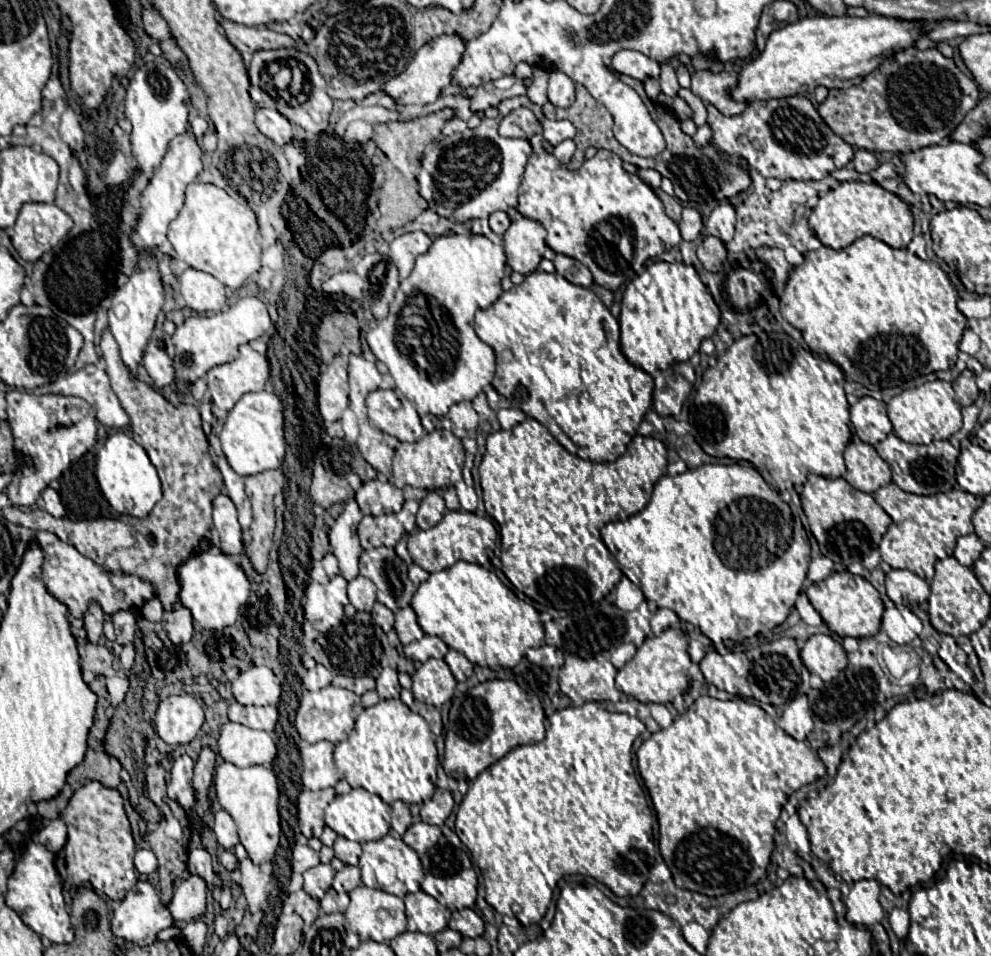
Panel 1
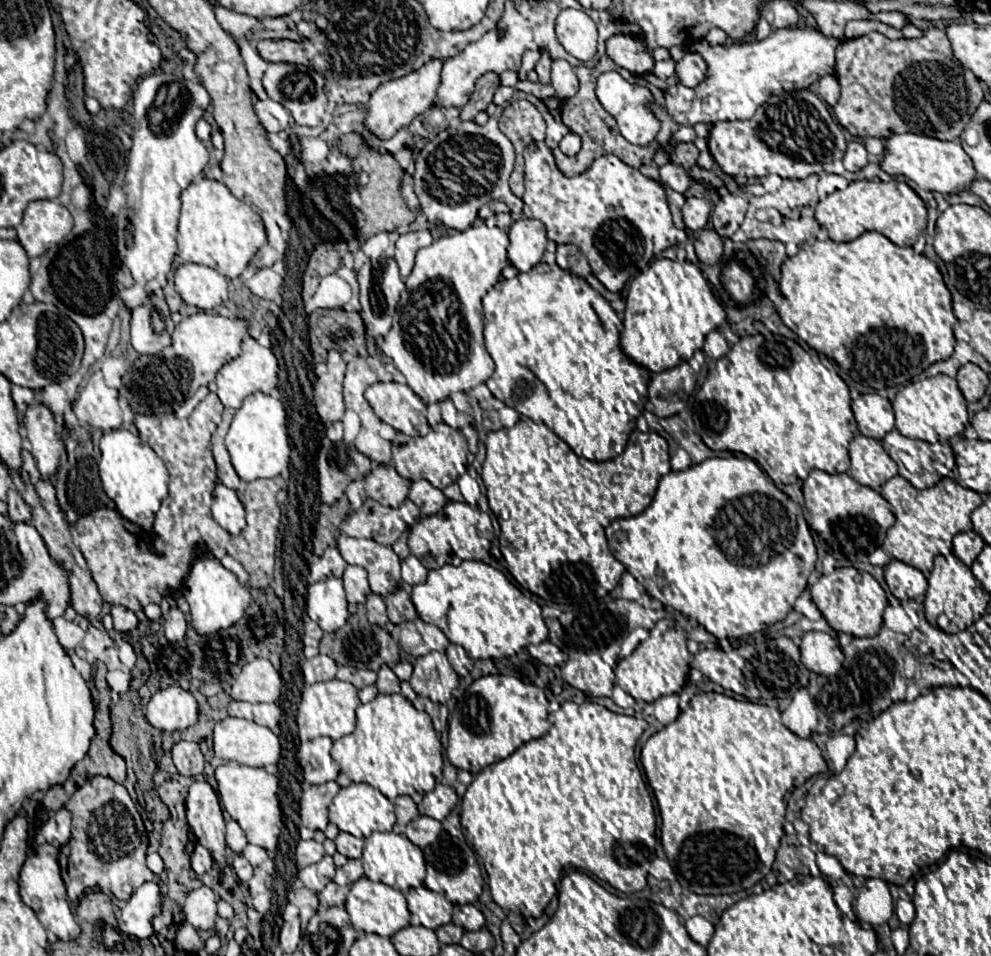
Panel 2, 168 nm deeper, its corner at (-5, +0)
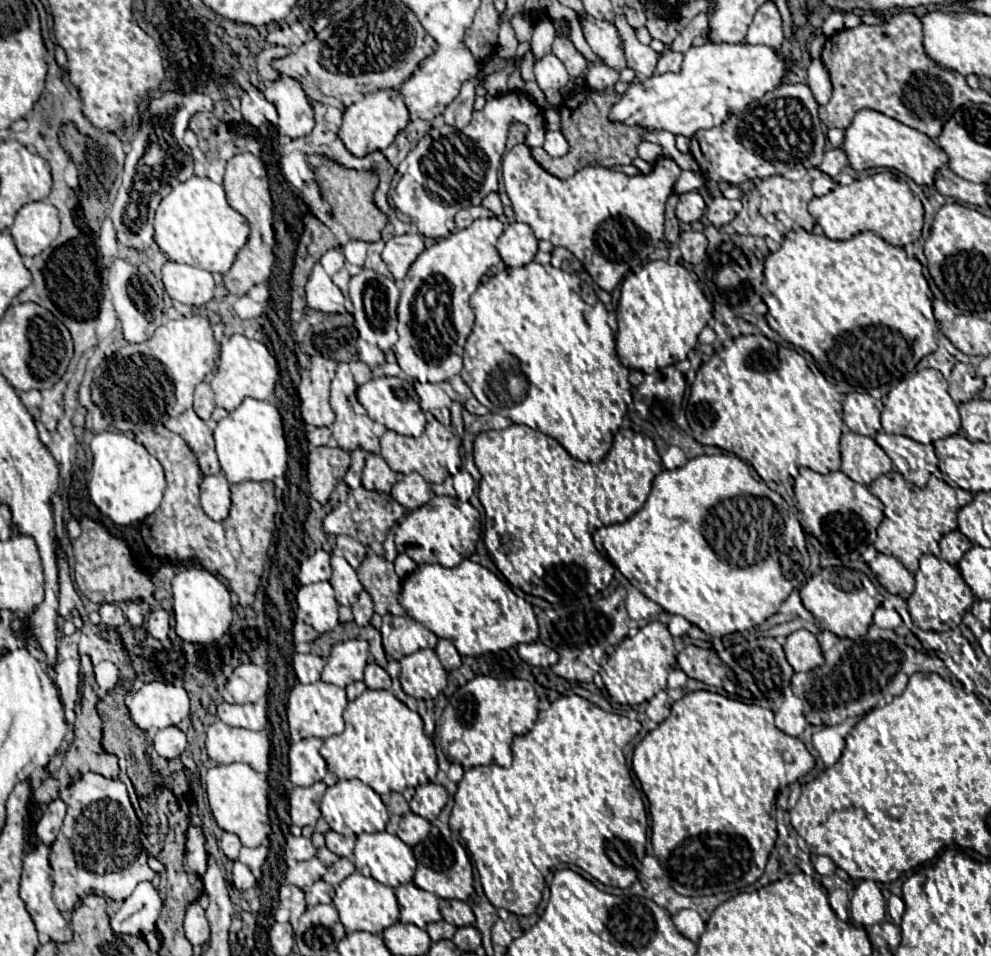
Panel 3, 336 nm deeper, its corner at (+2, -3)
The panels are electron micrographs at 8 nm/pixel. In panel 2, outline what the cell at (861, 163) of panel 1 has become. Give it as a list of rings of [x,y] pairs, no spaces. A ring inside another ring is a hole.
[[[851,142],[847,146],[847,152],[845,152],[845,158],[843,158],[843,164],[849,172],[859,172],[861,168],[867,166],[867,150],[861,142]]]

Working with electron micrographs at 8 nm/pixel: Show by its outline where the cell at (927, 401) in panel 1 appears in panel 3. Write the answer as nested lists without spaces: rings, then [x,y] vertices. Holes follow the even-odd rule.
[[[922,369],[901,379],[890,389],[880,415],[882,427],[890,435],[906,435],[918,443],[934,443],[942,437],[956,435],[960,429],[960,415],[956,403],[948,395],[948,383],[936,369]]]

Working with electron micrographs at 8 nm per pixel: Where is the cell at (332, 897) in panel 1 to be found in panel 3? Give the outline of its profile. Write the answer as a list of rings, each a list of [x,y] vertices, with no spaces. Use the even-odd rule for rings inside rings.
[[[322,879],[306,889],[306,903],[310,907],[320,905],[320,903],[332,903],[332,899],[334,899],[334,887]]]

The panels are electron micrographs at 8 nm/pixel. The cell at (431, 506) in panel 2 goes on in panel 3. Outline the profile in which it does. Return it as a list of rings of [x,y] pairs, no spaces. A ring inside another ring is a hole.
[[[408,473],[408,475],[404,475],[404,477],[392,487],[392,495],[394,495],[394,499],[398,499],[398,503],[402,503],[408,511],[414,511],[414,507],[420,507],[422,503],[426,503],[426,499],[430,499],[432,489],[430,489],[430,483],[426,483],[422,475],[418,475],[418,473]]]

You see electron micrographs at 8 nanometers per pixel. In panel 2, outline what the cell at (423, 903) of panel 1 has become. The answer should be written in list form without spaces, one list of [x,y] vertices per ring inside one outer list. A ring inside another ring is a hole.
[[[425,886],[411,888],[407,892],[407,904],[411,914],[410,924],[413,926],[437,930],[439,926],[451,922],[451,904],[445,900],[445,896]]]

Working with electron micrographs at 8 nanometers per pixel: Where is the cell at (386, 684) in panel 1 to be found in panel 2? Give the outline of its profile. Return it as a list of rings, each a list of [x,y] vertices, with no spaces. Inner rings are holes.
[[[381,666],[375,686],[379,688],[381,694],[397,694],[397,692],[401,692],[399,690],[399,678],[393,674],[393,670],[389,666]]]

